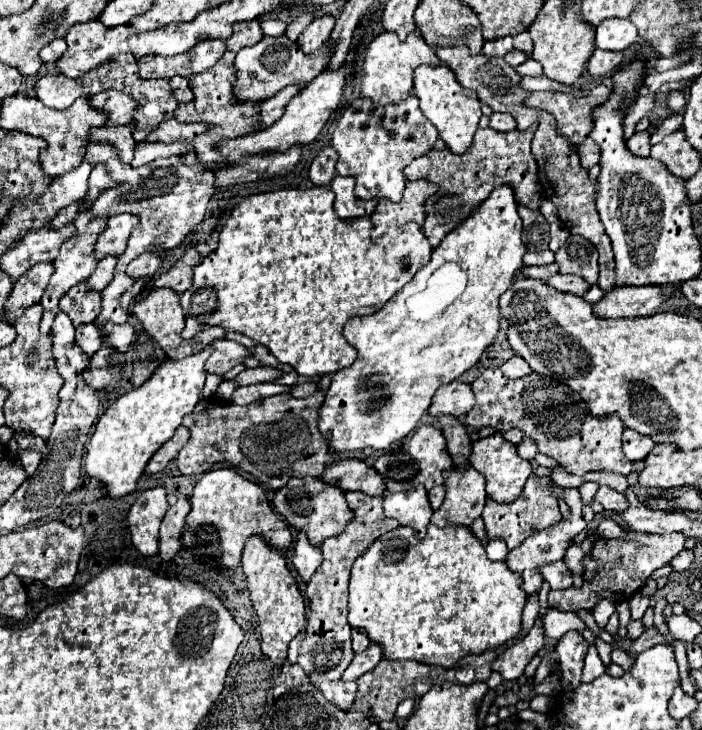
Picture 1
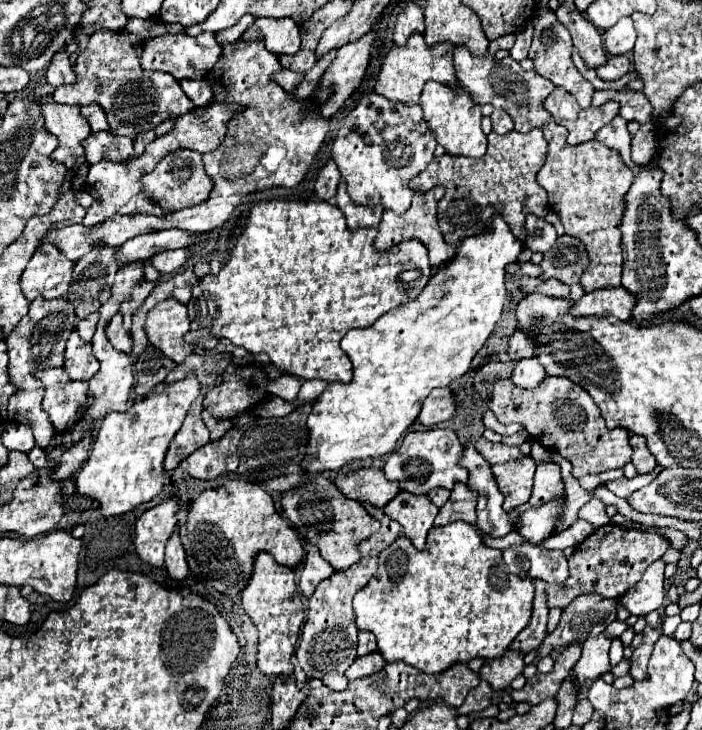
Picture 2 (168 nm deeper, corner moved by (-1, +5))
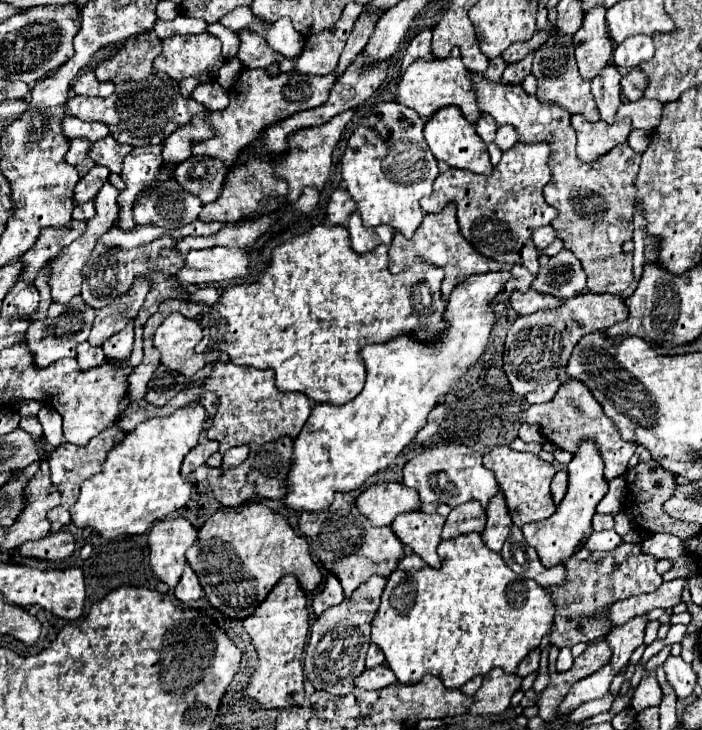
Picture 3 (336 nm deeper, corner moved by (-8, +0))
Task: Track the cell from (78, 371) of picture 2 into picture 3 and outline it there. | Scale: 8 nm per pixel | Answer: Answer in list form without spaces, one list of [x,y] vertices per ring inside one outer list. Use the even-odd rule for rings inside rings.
[[[82,342],[80,346],[78,346],[78,356],[76,356],[76,360],[78,360],[78,364],[80,364],[80,370],[90,370],[90,368],[96,368],[96,366],[100,366],[100,364],[104,364],[106,362],[106,356],[104,356],[104,352],[102,352],[102,348],[98,346],[98,348],[94,348],[94,346],[90,346],[88,342]]]

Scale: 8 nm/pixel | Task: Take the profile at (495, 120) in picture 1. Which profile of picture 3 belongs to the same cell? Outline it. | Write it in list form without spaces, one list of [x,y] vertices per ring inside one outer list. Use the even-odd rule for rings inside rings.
[[[510,124],[498,128],[498,132],[496,132],[496,144],[500,146],[500,150],[512,148],[516,142],[518,142],[518,132],[516,132],[516,128],[512,128]]]

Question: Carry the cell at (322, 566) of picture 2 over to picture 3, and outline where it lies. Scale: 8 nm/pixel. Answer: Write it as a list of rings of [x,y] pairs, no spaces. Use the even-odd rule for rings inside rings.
[[[326,576],[326,580],[322,582],[322,588],[318,592],[314,592],[314,600],[312,600],[312,610],[314,614],[322,614],[326,608],[340,604],[344,600],[340,582],[336,580],[336,576]]]

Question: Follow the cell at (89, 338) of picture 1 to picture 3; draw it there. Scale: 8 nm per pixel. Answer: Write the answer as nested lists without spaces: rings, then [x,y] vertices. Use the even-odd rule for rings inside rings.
[[[138,278],[134,288],[128,294],[124,294],[124,300],[116,300],[114,304],[98,310],[96,318],[94,318],[94,326],[88,336],[88,342],[92,346],[102,346],[112,334],[120,332],[128,320],[136,318],[140,306],[144,304],[148,290],[150,290],[148,280]]]

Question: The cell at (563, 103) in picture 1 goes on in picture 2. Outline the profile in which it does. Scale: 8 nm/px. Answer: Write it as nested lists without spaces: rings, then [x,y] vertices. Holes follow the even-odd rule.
[[[555,89],[545,99],[545,109],[553,115],[555,123],[569,129],[569,137],[567,137],[569,145],[579,145],[595,139],[595,133],[603,125],[611,123],[615,115],[619,115],[619,103],[615,101],[609,101],[593,109],[581,109],[577,107],[577,101],[573,99],[573,95],[561,89]]]

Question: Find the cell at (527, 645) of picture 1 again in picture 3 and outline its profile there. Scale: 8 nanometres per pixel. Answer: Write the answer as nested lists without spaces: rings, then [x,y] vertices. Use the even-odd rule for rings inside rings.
[[[494,668],[484,676],[480,690],[474,694],[474,706],[470,714],[500,714],[510,706],[512,694],[520,688],[520,676],[504,674],[500,668]]]

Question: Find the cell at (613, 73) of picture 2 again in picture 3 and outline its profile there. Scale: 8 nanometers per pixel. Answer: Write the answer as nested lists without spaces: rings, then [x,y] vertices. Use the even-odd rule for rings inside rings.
[[[634,68],[634,70],[628,70],[624,76],[622,76],[622,94],[628,98],[628,100],[638,100],[642,98],[642,90],[646,88],[646,76],[640,68]]]

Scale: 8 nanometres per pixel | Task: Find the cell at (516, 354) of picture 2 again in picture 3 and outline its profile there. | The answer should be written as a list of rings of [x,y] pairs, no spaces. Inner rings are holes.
[[[580,294],[566,300],[554,310],[540,310],[536,314],[520,316],[506,336],[504,346],[504,372],[516,394],[524,396],[532,392],[538,384],[546,384],[564,374],[570,352],[576,342],[590,332],[608,330],[610,326],[624,322],[628,318],[628,308],[622,296],[612,294]],[[582,328],[582,330],[580,330]]]

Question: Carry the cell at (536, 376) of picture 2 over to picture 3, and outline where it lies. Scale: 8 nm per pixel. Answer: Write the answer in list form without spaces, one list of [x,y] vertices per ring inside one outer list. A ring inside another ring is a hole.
[[[552,380],[552,382],[548,382],[548,384],[540,384],[540,388],[536,388],[534,392],[530,392],[530,394],[526,396],[526,400],[528,400],[530,404],[548,402],[548,400],[554,398],[558,386],[560,386],[560,380]]]

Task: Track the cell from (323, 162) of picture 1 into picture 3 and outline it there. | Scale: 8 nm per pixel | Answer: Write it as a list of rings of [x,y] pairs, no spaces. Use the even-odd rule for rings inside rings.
[[[336,188],[330,202],[328,202],[328,220],[330,220],[330,224],[344,224],[354,210],[356,210],[356,204],[348,196],[348,192],[342,190],[342,188]]]

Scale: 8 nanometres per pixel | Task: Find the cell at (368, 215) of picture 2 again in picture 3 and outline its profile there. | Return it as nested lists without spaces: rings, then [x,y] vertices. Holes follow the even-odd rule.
[[[354,212],[348,218],[348,232],[350,232],[352,248],[358,254],[370,252],[378,244],[390,244],[392,236],[394,236],[394,232],[392,232],[392,228],[388,228],[388,224],[380,224],[380,228],[364,228],[358,212]]]

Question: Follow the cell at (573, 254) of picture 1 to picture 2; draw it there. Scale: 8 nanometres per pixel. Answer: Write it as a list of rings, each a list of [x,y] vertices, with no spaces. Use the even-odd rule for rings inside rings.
[[[563,235],[553,243],[553,247],[543,255],[539,267],[543,273],[539,279],[557,279],[565,285],[579,283],[589,257],[585,255],[585,247],[581,247],[579,239]]]

